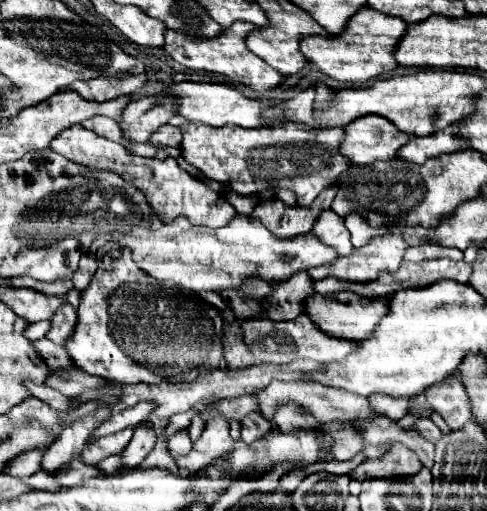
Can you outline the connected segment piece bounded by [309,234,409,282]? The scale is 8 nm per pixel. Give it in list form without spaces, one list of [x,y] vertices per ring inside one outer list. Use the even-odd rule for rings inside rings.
[[[401,234],[377,236],[367,246],[355,248],[349,256],[319,268],[311,268],[309,272],[315,276],[315,280],[335,276],[347,282],[371,282],[381,272],[397,272],[407,246],[409,244]]]

